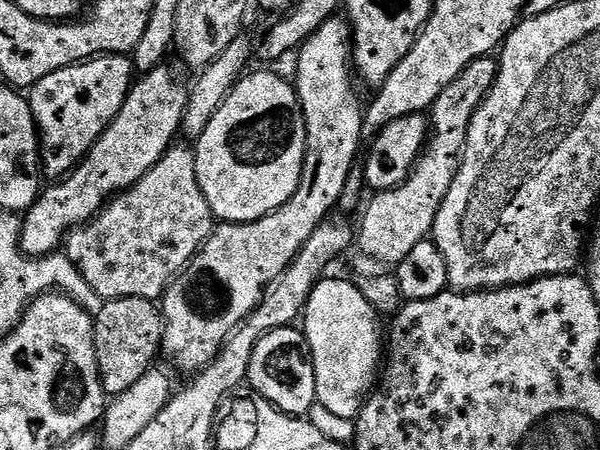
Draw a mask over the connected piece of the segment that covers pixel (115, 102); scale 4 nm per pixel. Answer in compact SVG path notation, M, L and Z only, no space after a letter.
M96 56L75 66L61 68L30 87L29 101L41 143L41 166L46 173L48 170L55 178L61 177L62 174L70 175L87 157L91 147L99 141L99 137L105 133L110 122L121 112L133 85L131 74L133 75L133 62L130 57Z

